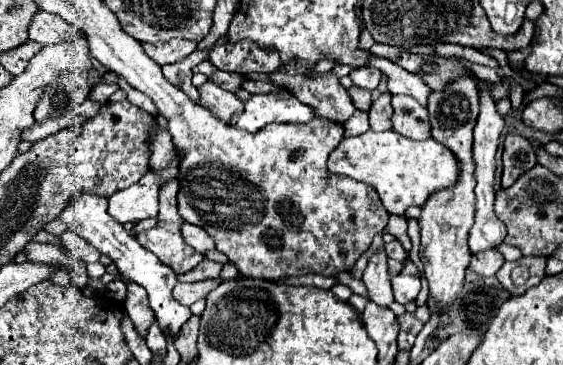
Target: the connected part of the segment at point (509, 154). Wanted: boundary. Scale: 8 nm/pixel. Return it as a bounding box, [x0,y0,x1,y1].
[502,133,538,187]

